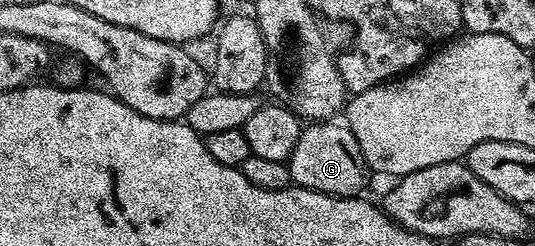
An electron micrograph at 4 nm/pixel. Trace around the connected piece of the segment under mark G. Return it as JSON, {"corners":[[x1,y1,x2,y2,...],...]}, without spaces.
{"corners":[[316,120,305,125,298,136,298,144,294,144,294,152,288,157,288,171,297,186,339,198,351,198,363,191,360,189,370,177,370,171,354,132,347,125,339,126,338,123,336,120]]}

